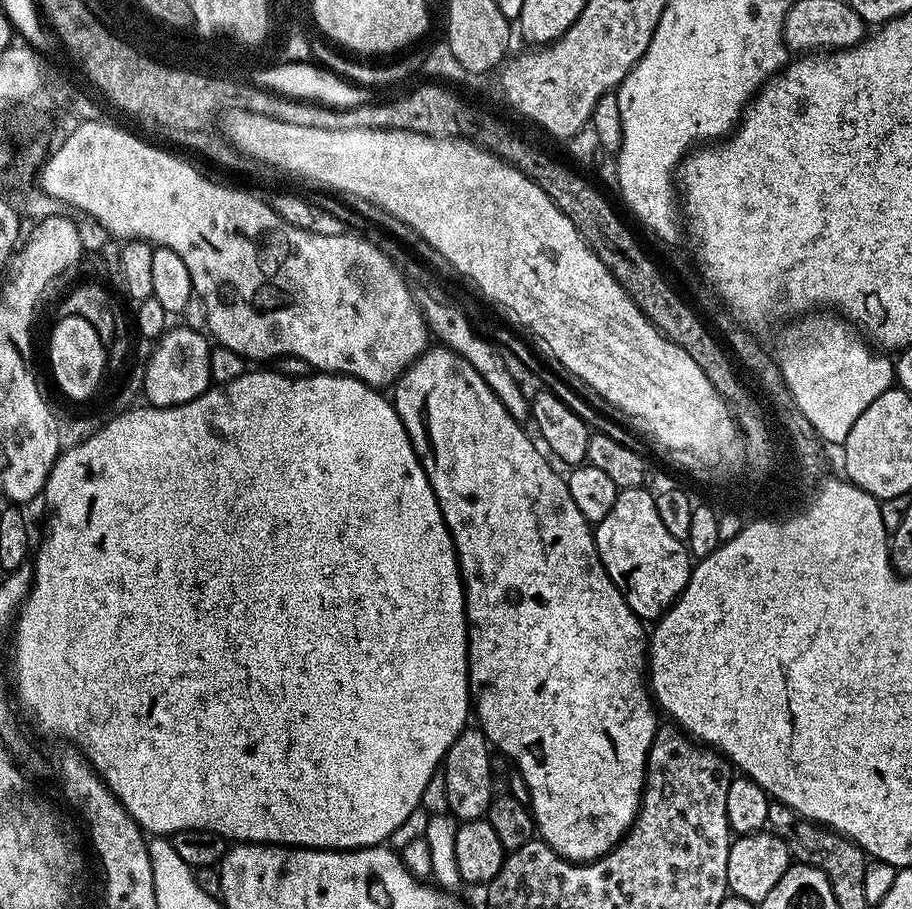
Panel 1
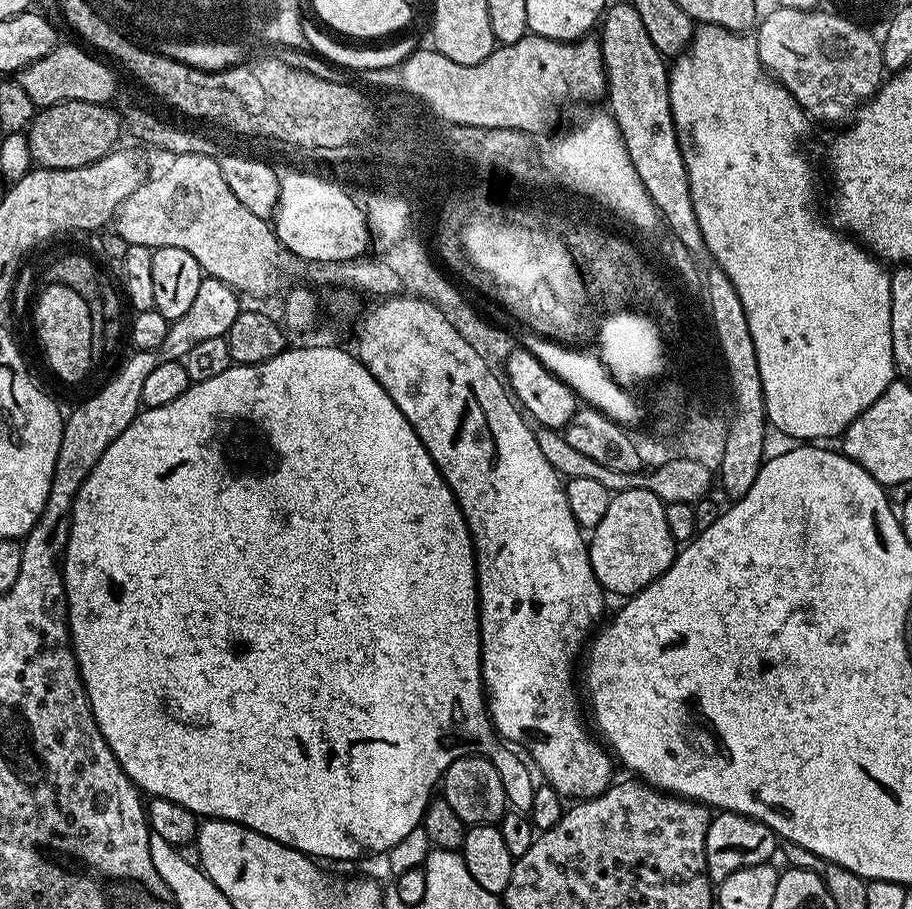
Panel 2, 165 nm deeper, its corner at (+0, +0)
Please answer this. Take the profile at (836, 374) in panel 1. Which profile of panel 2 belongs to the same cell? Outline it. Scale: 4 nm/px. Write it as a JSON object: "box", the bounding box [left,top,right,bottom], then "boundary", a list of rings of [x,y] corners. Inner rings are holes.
{"box":[668,24,896,442],"boundary":[[[700,24],[693,31],[690,47],[675,57],[671,65],[668,89],[670,110],[684,149],[684,165],[688,171],[688,185],[700,233],[708,247],[709,257],[715,260],[726,278],[730,278],[734,290],[738,290],[738,298],[742,298],[742,310],[746,310],[746,322],[750,322],[750,338],[754,338],[754,350],[758,354],[758,374],[762,378],[767,423],[792,435],[797,442],[811,442],[814,438],[827,435],[839,436],[892,385],[894,379],[896,363],[892,353],[892,278],[889,269],[884,269],[887,267],[865,245],[851,235],[848,237],[835,232],[812,209],[812,203],[816,200],[816,172],[800,149],[800,143],[808,132],[810,117],[804,107],[764,69],[758,46],[751,35],[731,32],[713,24]]]}

